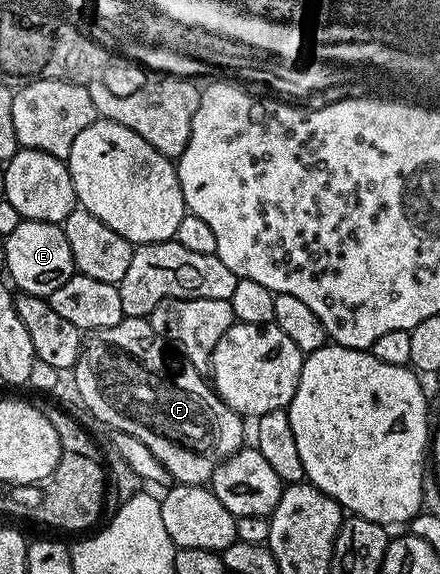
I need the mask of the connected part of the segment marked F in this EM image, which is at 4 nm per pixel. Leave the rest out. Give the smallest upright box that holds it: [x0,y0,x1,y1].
[74,317,245,485]

